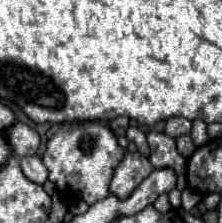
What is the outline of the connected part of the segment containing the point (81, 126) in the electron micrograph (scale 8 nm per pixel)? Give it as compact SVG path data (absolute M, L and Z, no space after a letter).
M72 121L58 123L48 129L48 143L44 151L44 165L48 169L48 179L58 187L66 199L82 199L88 205L104 199L108 195L108 185L116 165L124 159L126 149L122 149L114 133L98 121Z

